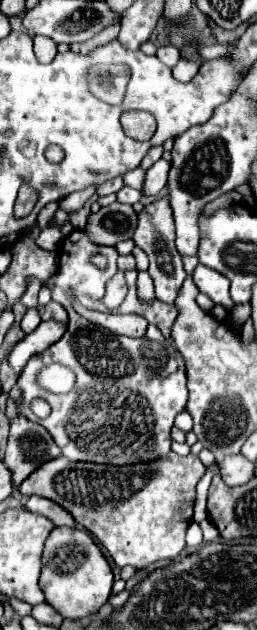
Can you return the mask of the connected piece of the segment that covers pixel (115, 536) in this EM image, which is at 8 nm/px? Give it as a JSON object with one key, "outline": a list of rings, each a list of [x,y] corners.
{"outline":[[[170,452],[166,458],[152,460],[150,468],[144,462],[128,466],[110,466],[94,462],[72,462],[66,456],[58,456],[48,464],[40,466],[36,472],[32,472],[32,476],[28,476],[24,484],[20,484],[18,492],[24,496],[44,496],[66,508],[80,526],[84,526],[100,540],[100,544],[110,552],[118,568],[124,568],[128,564],[134,568],[146,568],[148,564],[154,564],[158,560],[176,560],[182,548],[186,546],[184,534],[188,524],[192,522],[196,484],[202,478],[204,470],[204,464],[192,452],[188,456],[178,456]]]}

